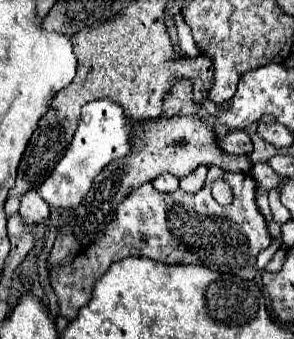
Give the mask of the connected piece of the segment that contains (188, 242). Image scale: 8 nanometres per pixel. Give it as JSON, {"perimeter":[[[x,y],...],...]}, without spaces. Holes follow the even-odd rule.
{"perimeter":[[[216,166],[208,168],[206,184],[200,192],[188,194],[184,190],[160,194],[152,184],[134,190],[116,210],[114,220],[104,234],[68,266],[58,266],[50,272],[50,284],[58,298],[60,316],[74,320],[78,310],[90,300],[90,290],[106,270],[128,256],[144,256],[164,264],[200,264],[210,270],[230,272],[244,280],[256,276],[256,256],[272,244],[266,220],[256,206],[256,180],[248,172],[222,172]],[[216,178],[232,186],[232,204],[220,206],[212,198],[212,184]]]}

